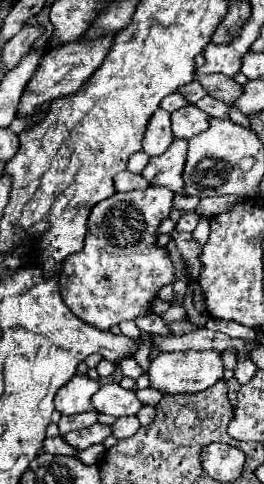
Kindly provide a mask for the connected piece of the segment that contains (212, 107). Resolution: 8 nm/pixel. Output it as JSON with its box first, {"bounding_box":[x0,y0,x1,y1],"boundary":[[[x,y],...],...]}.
{"bounding_box":[196,96,228,118],"boundary":[[[204,96],[202,100],[196,102],[196,108],[204,110],[206,114],[214,116],[214,118],[226,118],[228,116],[228,104],[212,98],[212,96]]]}

